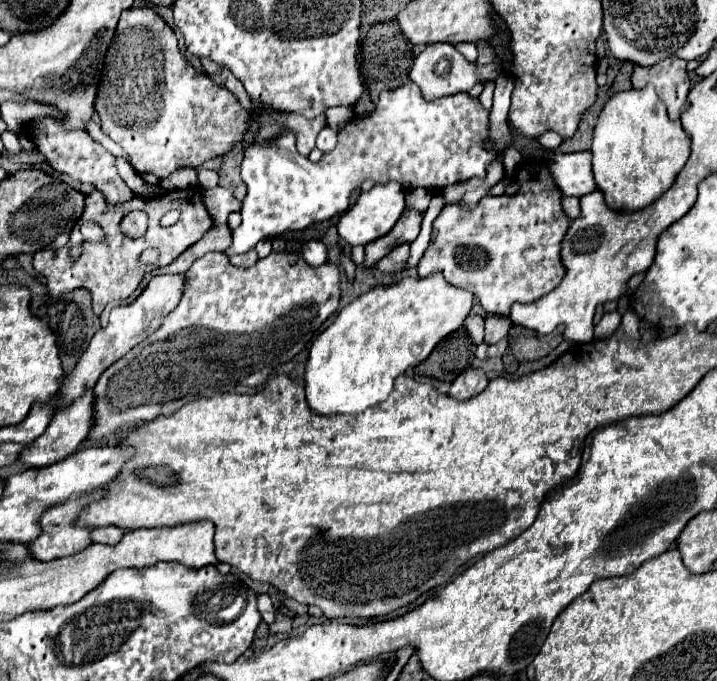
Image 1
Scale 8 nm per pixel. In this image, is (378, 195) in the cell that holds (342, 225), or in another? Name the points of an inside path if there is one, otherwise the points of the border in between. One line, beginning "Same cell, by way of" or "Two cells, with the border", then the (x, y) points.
Same cell, by way of (357, 215)

